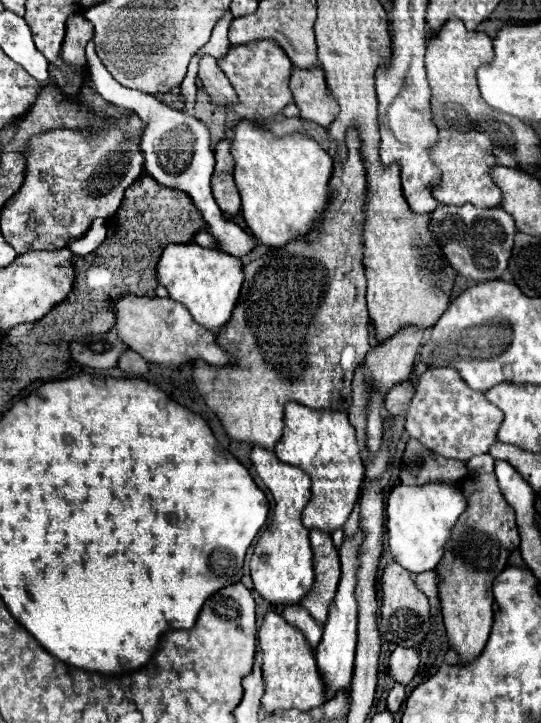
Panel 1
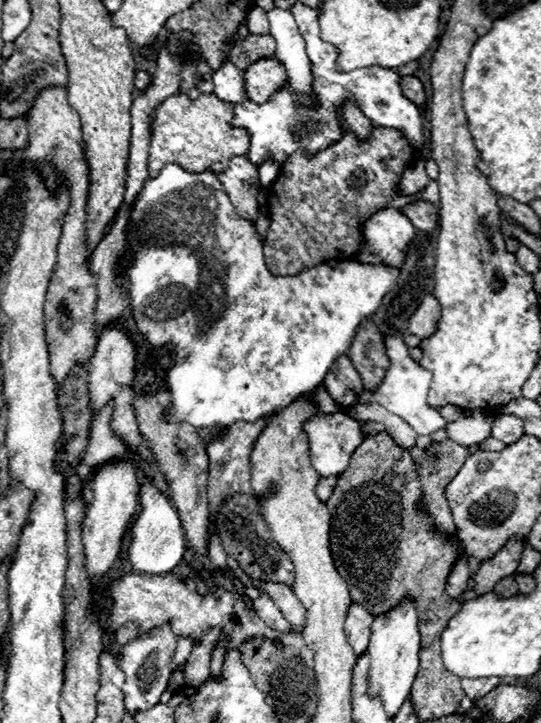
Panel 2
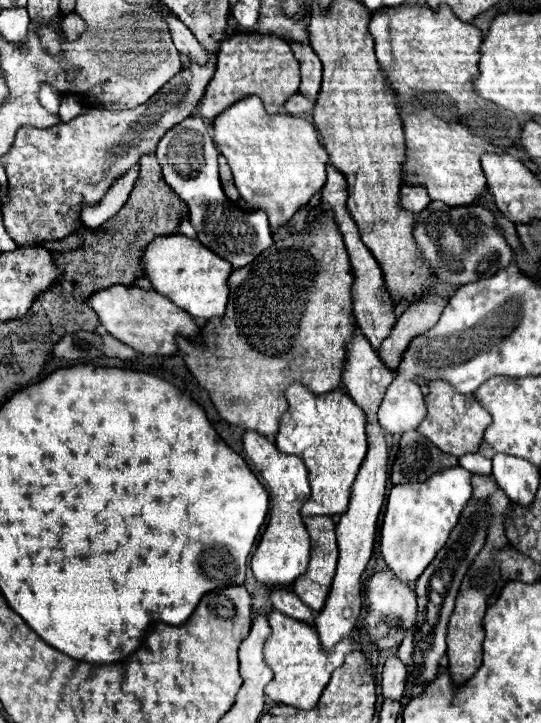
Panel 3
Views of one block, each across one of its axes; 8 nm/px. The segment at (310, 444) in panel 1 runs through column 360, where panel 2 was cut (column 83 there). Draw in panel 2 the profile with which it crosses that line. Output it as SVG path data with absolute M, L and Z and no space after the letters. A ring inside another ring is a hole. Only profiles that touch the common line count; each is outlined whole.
M112 402L108 406L104 406L92 420L86 454L84 454L82 466L78 468L78 476L82 482L90 480L94 470L100 468L102 464L106 464L108 460L116 460L128 452L124 442L112 434L110 420L112 420Z

